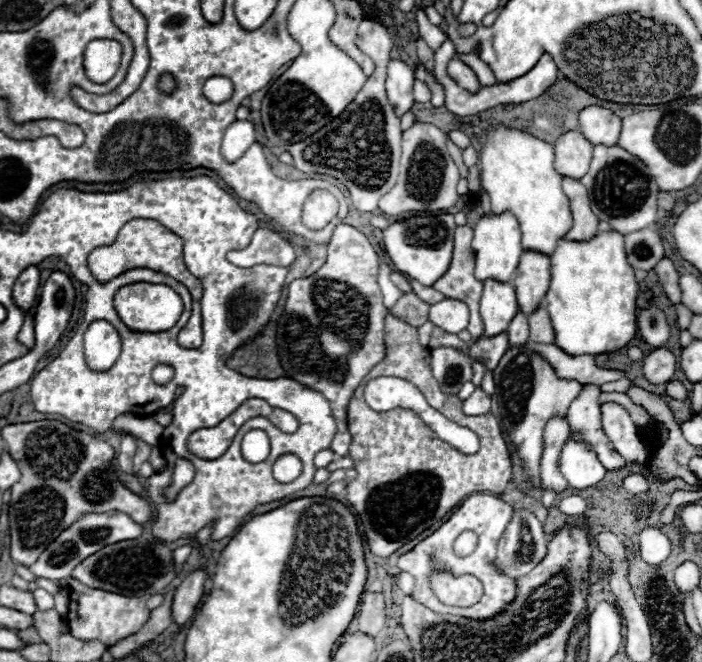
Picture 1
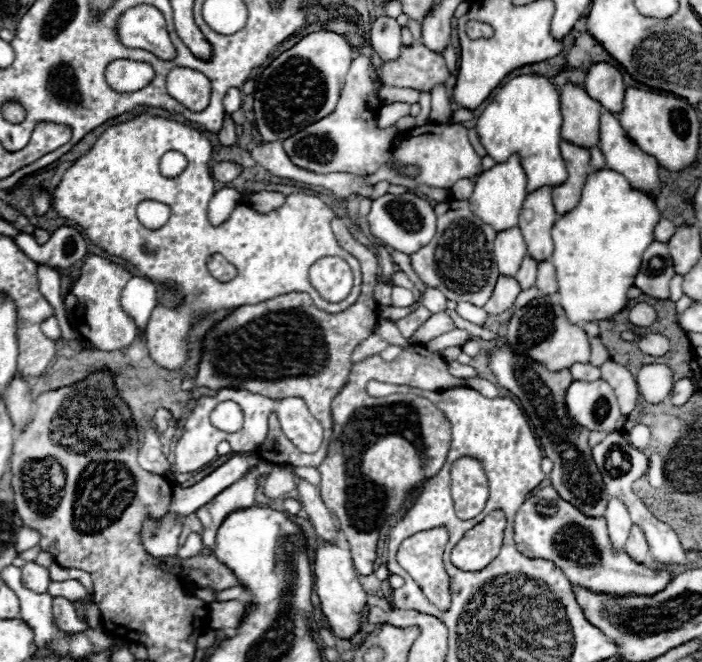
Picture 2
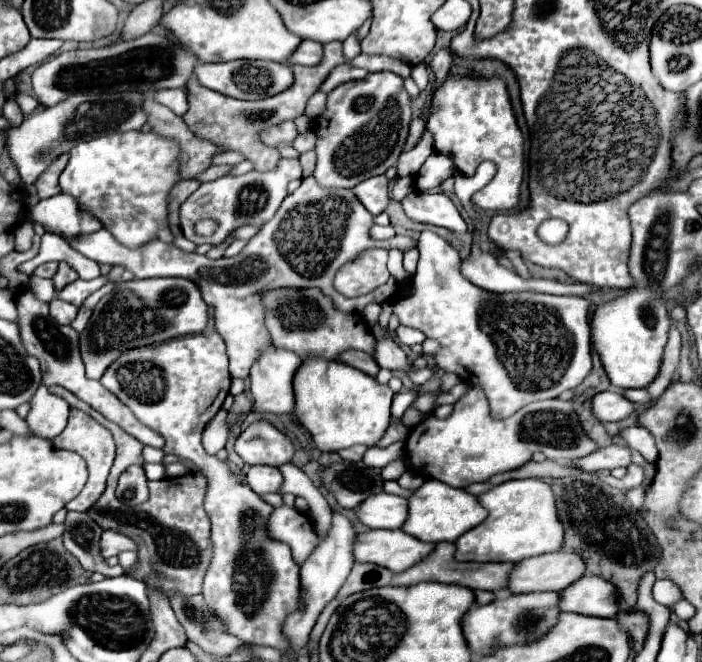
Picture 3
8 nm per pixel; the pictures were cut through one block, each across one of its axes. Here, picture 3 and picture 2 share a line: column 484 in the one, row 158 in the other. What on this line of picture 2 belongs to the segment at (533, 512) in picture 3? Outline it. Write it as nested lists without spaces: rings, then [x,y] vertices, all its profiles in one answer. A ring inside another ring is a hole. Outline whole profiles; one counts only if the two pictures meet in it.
[[[516,76],[500,88],[494,102],[478,116],[474,130],[494,162],[506,162],[512,154],[520,156],[520,164],[528,178],[526,190],[530,194],[542,186],[554,188],[568,178],[566,164],[560,156],[560,126],[560,94],[554,84],[542,76]]]

